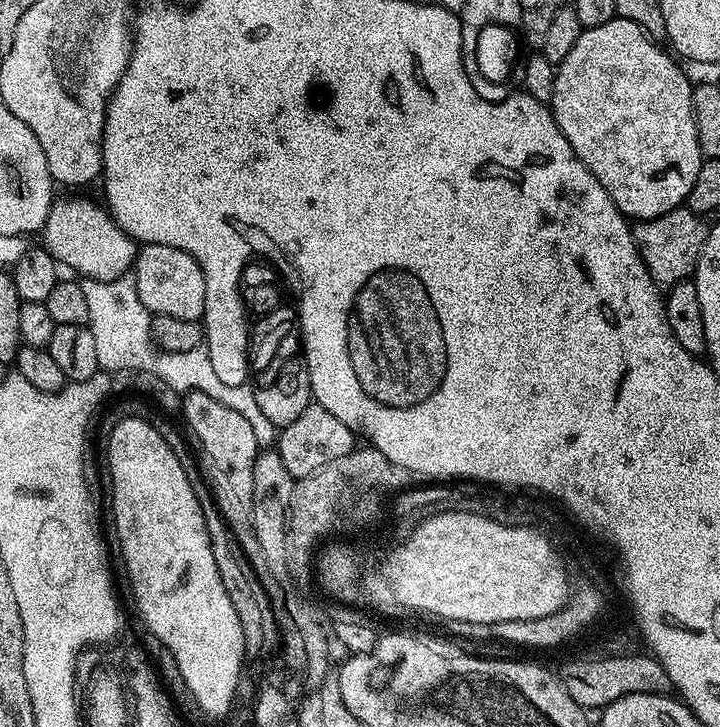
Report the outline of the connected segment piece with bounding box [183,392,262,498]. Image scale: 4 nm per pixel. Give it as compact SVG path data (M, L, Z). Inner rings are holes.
M190 392L183 400L184 420L188 423L189 430L196 435L197 442L204 447L203 455L214 459L219 469L226 474L235 493L245 498L251 497L254 490L254 462L262 451L258 438L254 438L254 426L250 426L242 414L230 410L230 406L222 406L218 398L210 398L210 394Z

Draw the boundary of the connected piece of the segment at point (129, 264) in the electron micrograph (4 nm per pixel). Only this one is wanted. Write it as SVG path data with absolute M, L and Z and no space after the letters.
M86 198L55 199L42 229L43 245L59 265L76 270L85 279L123 279L135 265L137 241L117 227L107 209L97 204Z

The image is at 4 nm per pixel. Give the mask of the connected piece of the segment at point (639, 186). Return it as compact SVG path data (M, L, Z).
M617 18L602 26L583 29L578 42L574 42L574 50L570 50L570 54L566 54L564 61L557 67L556 77L554 78L554 94L550 105L558 130L562 130L566 142L570 142L576 157L588 167L590 174L594 174L594 178L598 178L598 182L606 190L606 194L610 194L610 198L616 203L616 209L633 221L658 218L670 210L681 207L688 199L690 190L694 186L694 178L698 178L698 170L702 163L700 139L698 138L698 130L694 122L694 110L692 109L693 81L688 81L687 74L675 64L677 61L667 51L664 53L656 44L659 43L649 36L642 26L638 26L638 22L633 20Z

